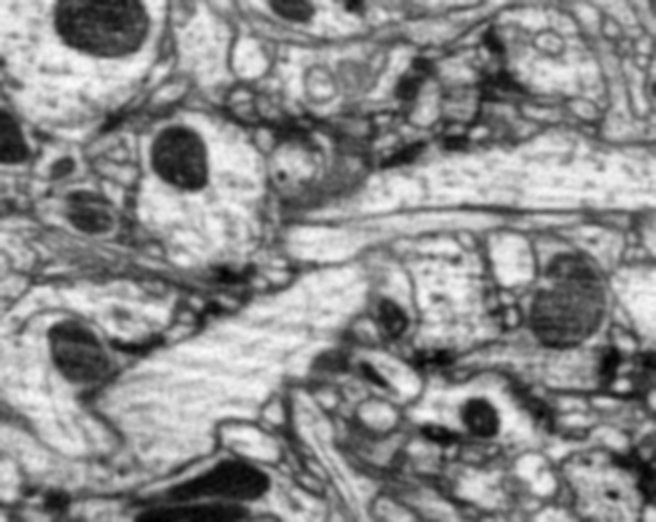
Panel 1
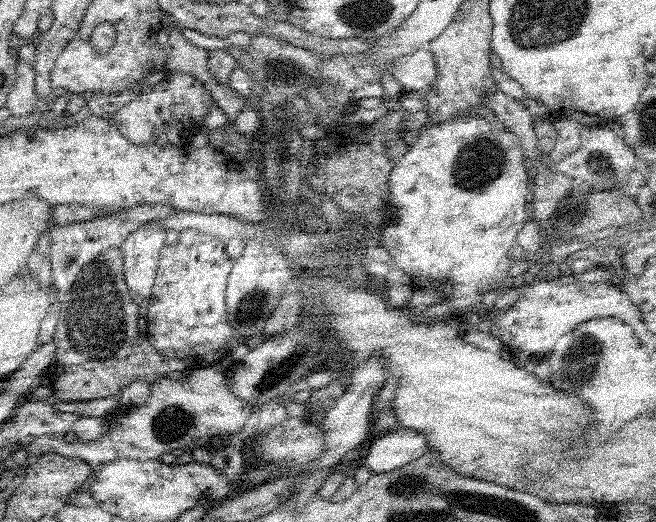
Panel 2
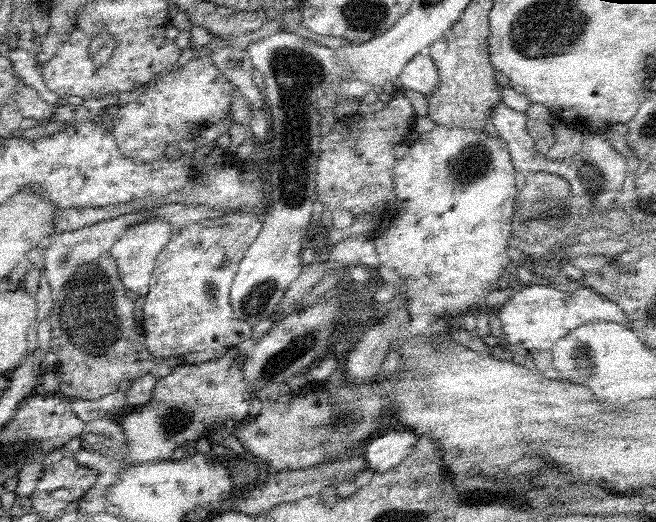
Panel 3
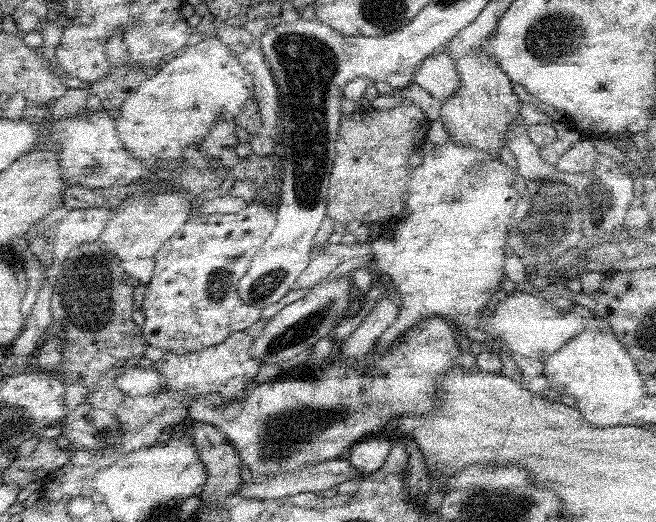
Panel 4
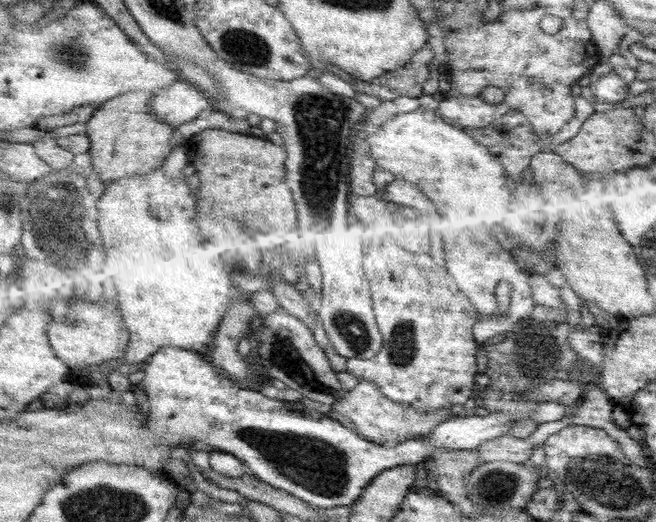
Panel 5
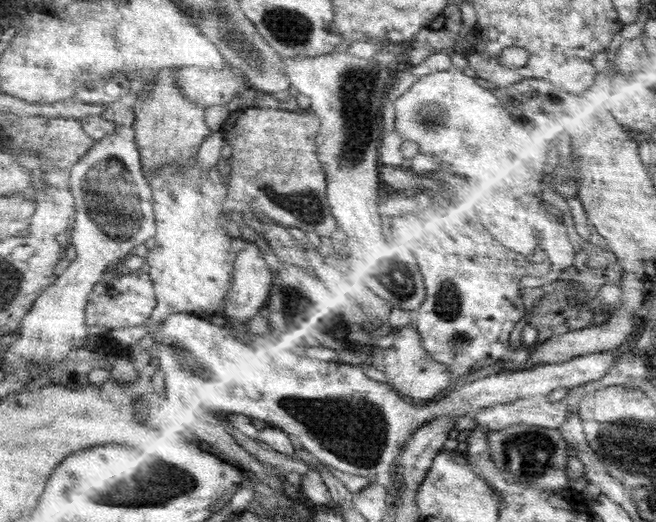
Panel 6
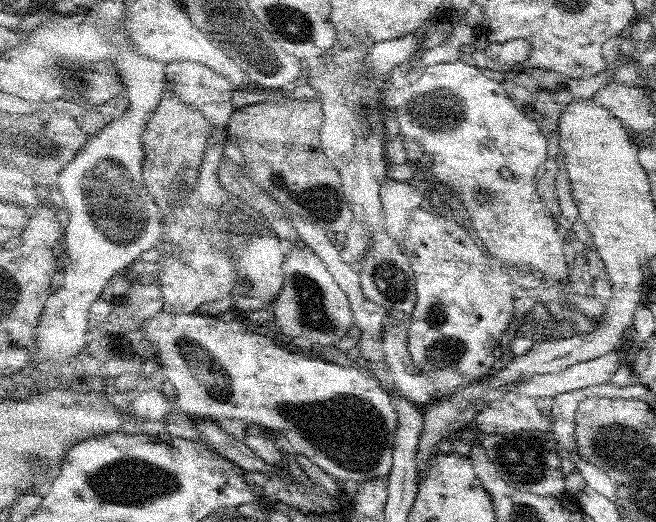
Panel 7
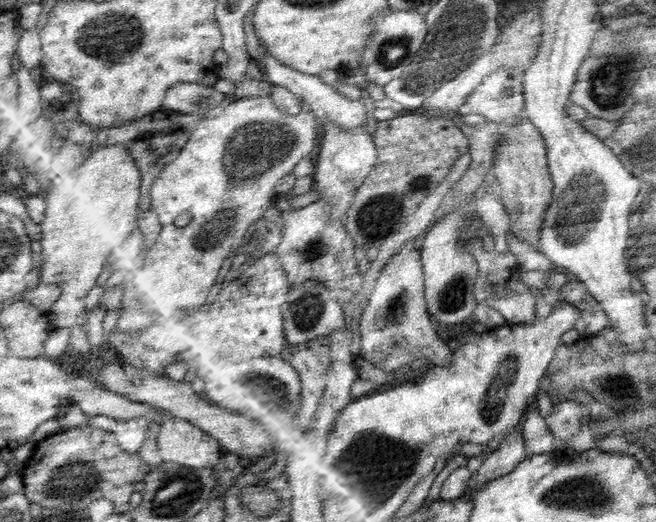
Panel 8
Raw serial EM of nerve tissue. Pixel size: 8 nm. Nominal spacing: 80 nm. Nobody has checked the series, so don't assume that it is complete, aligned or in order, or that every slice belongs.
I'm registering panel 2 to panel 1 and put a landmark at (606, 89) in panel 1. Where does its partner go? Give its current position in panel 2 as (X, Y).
(53, 81)

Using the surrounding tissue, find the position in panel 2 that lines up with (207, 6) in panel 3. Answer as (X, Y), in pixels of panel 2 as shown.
(195, 9)

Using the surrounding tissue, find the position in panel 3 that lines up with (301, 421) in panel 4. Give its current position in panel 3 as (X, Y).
(314, 428)

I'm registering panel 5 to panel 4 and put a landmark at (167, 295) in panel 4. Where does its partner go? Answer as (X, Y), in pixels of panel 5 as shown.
(452, 352)

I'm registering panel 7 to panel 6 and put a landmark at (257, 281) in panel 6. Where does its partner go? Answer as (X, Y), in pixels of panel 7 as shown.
(272, 275)

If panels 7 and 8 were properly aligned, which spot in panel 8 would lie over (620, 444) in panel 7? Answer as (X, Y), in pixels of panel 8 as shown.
(72, 480)

